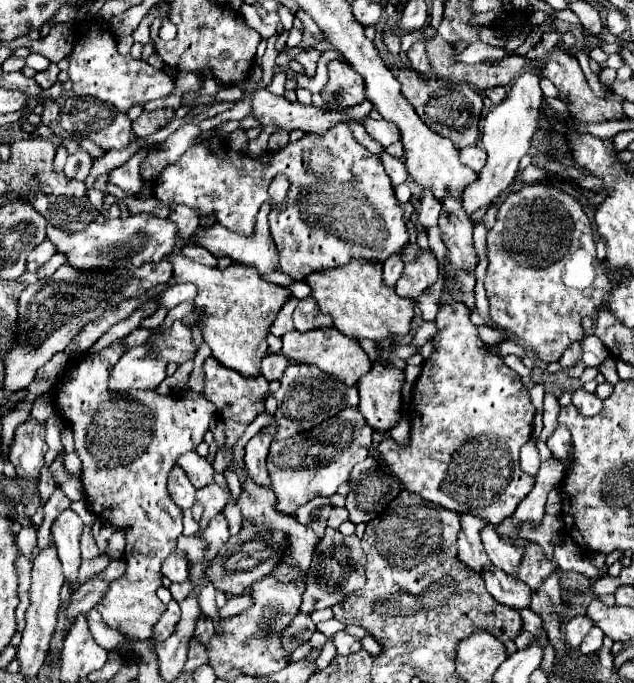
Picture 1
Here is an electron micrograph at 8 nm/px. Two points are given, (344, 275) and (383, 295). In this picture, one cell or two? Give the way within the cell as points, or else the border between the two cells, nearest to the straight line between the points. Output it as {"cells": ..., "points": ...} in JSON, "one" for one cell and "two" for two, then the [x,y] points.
{"cells":"one","points":[[347,291]]}

